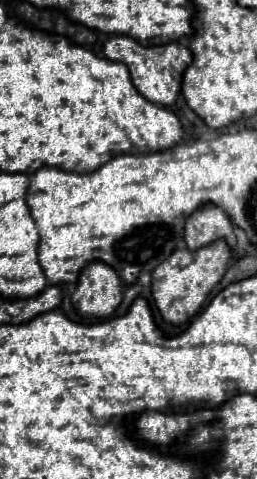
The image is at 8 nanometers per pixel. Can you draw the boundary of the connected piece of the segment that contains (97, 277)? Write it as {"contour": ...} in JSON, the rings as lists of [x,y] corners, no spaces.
{"contour":[[[91,262],[81,270],[71,302],[83,318],[107,318],[121,304],[121,290],[123,284],[111,266]]]}

